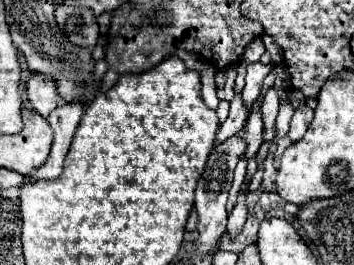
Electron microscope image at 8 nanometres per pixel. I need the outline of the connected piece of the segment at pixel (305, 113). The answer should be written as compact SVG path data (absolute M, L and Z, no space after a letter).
M303 104L295 110L295 114L291 118L291 128L289 128L289 138L293 144L295 144L295 140L301 140L301 136L307 132L311 120L313 120L313 110L307 104Z

